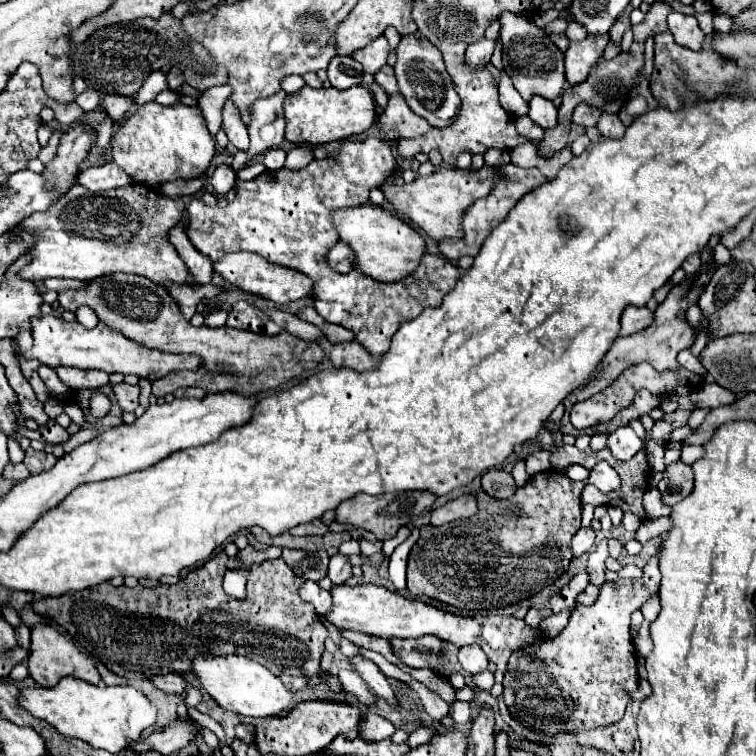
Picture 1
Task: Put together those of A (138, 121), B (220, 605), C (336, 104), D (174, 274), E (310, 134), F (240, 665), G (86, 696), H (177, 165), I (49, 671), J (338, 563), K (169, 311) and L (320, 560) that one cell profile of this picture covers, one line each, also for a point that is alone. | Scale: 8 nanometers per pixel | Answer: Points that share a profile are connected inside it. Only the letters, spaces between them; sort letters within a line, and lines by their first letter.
A H
B
C E
D
F
G
I
J
K
L

